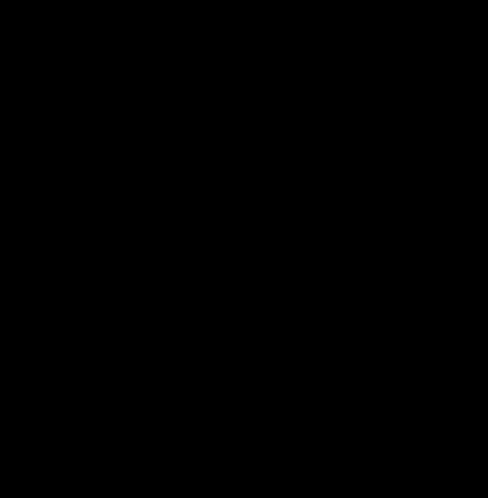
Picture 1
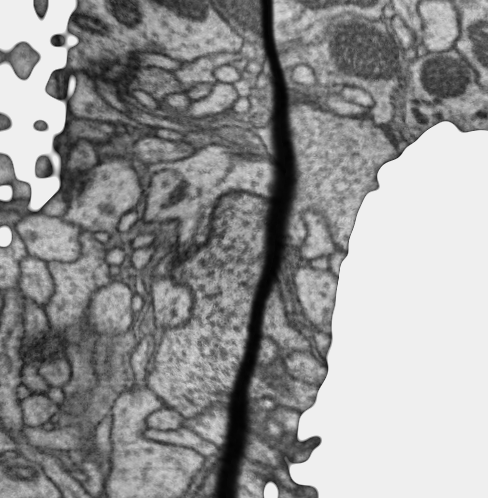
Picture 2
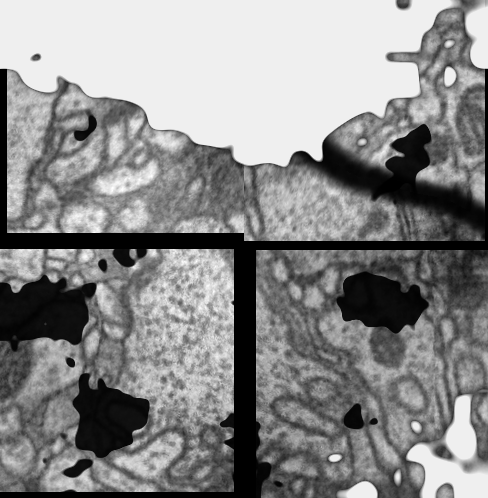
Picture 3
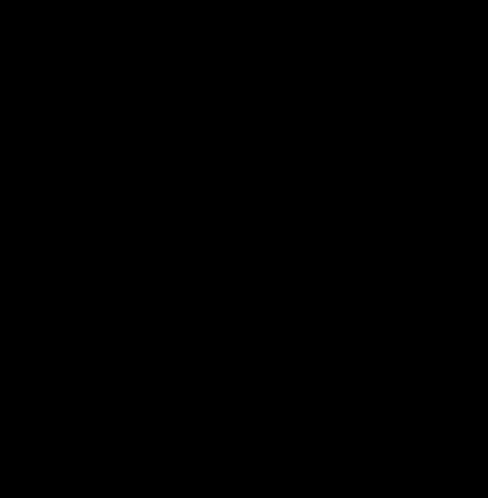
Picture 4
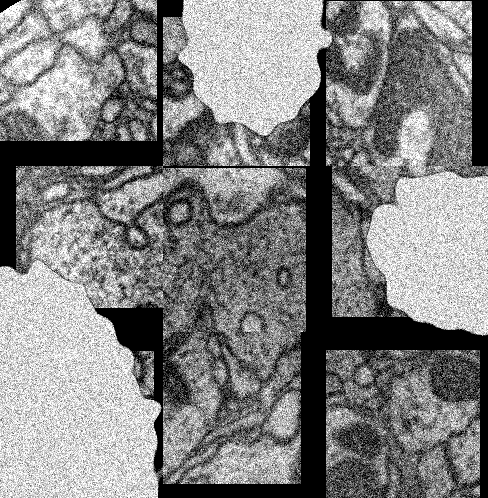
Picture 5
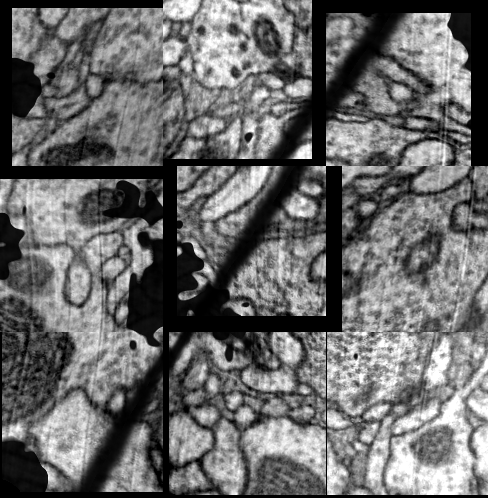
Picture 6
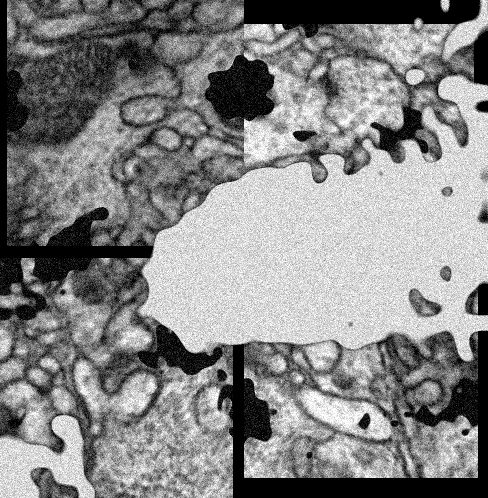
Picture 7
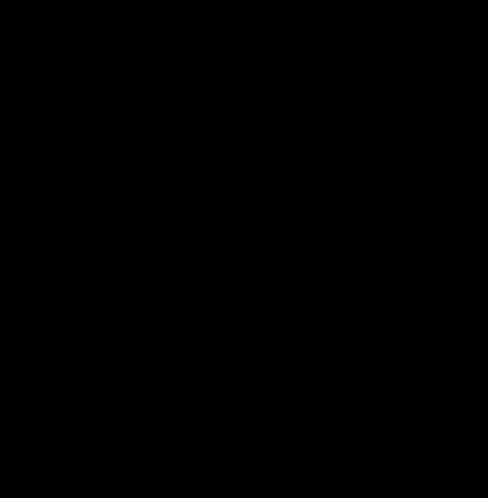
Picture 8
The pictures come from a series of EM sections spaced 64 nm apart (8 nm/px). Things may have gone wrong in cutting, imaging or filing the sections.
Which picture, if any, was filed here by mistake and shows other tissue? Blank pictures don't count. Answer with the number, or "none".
none

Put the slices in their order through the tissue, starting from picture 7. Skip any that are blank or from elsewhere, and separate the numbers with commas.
7, 6, 3, 2, 5

